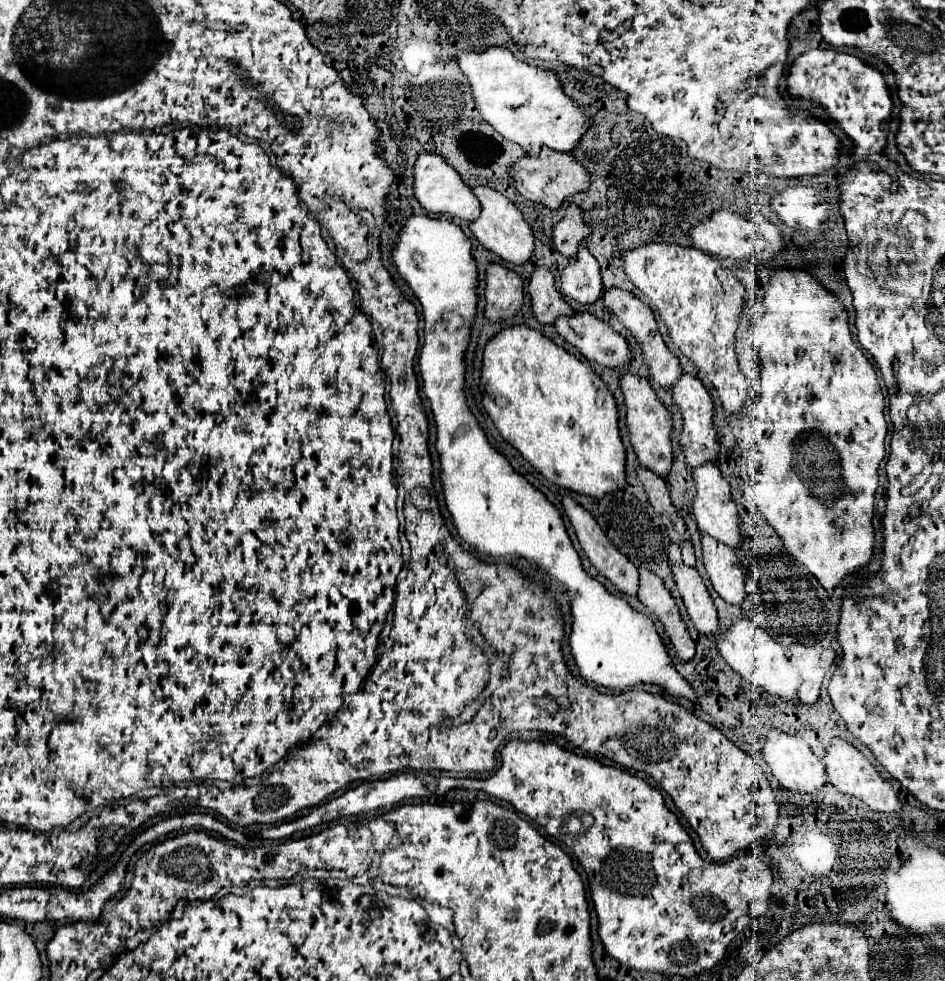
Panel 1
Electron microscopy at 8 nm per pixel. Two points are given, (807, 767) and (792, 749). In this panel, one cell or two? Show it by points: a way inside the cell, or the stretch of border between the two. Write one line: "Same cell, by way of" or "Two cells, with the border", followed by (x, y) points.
Same cell, by way of (801, 758)

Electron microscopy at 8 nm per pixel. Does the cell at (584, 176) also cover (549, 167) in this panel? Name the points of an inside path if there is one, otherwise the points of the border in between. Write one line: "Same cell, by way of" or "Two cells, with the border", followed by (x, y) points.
Same cell, by way of (567, 167)

